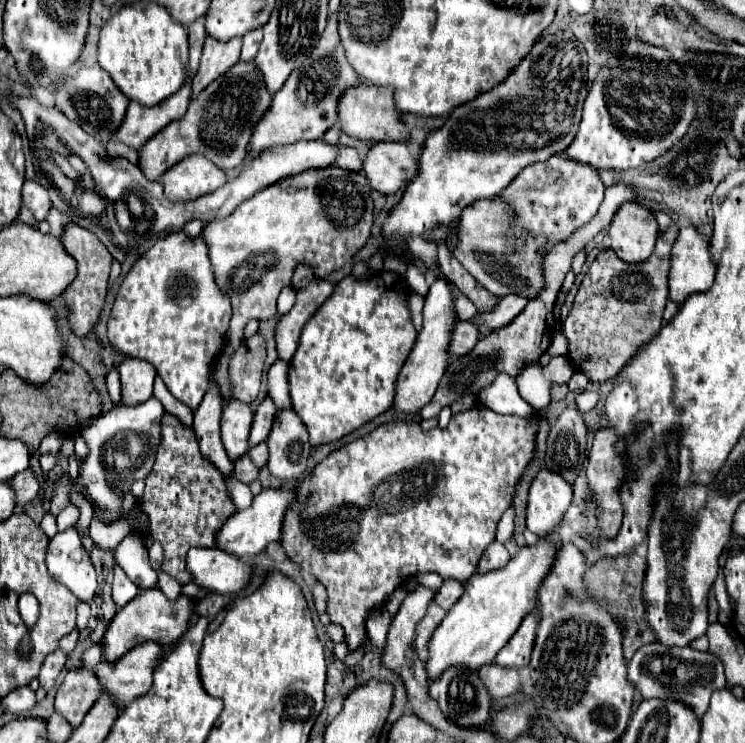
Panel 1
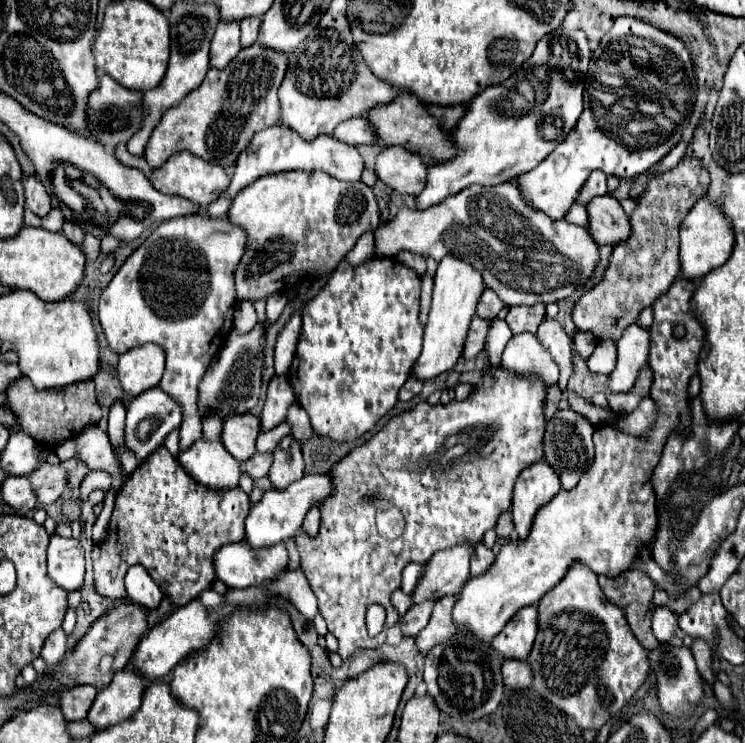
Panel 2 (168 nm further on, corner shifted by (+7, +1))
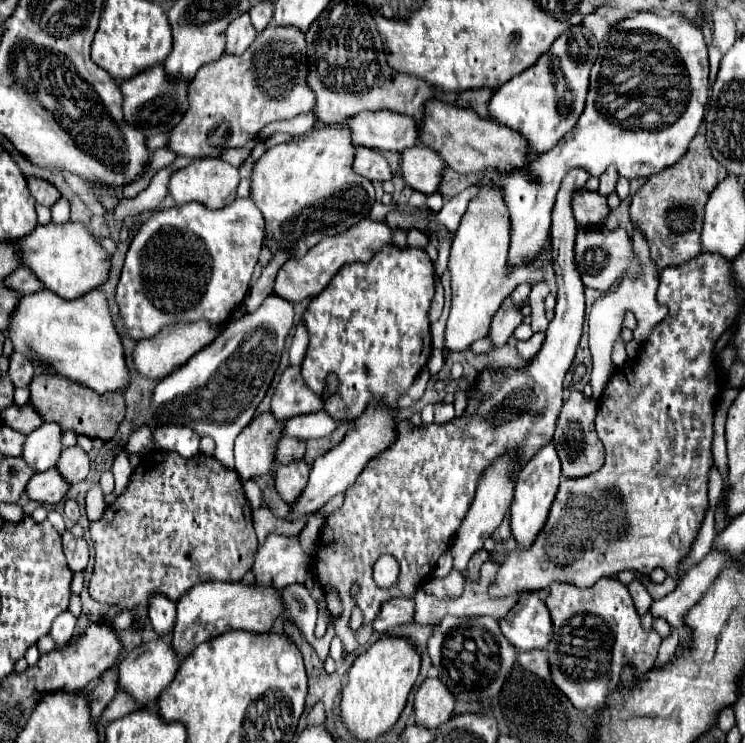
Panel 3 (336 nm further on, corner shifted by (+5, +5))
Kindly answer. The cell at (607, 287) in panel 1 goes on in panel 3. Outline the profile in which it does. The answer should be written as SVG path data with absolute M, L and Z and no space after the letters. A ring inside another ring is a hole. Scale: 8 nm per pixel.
M697 134L689 152L673 168L649 176L649 180L637 190L631 200L631 220L643 230L651 248L651 260L659 272L665 266L679 266L701 254L703 210L713 188L725 176L727 170L711 156L705 136Z

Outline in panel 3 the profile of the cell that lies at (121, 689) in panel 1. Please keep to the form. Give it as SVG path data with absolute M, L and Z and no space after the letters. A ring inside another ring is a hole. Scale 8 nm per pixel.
M205 582L191 588L177 602L177 622L173 632L173 646L183 660L199 644L221 636L229 630L247 630L255 634L271 632L277 618L285 618L285 606L281 590L277 588L253 588L243 582Z

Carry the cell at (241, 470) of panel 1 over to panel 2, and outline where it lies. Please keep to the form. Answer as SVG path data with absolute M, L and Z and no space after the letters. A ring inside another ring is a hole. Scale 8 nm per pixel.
M253 454L245 464L243 464L243 472L247 476L251 476L253 480L267 476L271 466L271 454Z

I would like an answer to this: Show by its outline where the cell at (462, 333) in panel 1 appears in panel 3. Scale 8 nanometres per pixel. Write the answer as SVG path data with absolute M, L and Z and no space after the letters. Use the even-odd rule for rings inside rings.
M507 298L497 310L491 324L491 332L489 332L489 338L495 342L495 348L501 348L521 322L523 322L521 310L513 304L511 298Z

